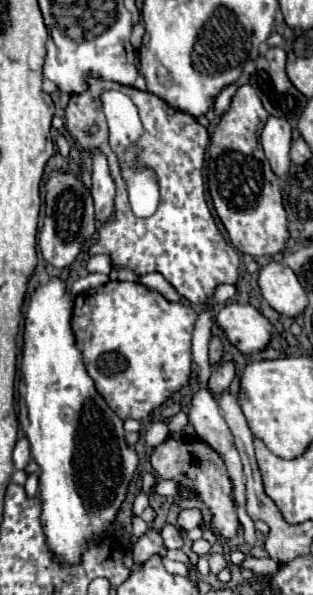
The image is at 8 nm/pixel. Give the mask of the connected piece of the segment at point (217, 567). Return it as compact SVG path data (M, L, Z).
M212 553L208 561L210 561L210 571L212 571L214 575L218 575L222 569L228 567L228 561L226 561L226 557L224 557L222 553Z

